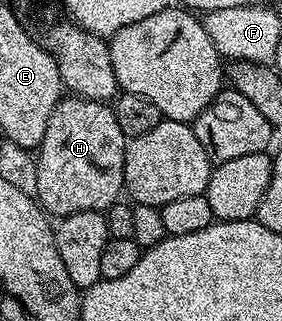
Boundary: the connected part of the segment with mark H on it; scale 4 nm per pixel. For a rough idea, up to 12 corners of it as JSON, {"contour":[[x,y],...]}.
{"contour":[[63,97],[36,151],[47,215],[119,201],[113,105]]}

